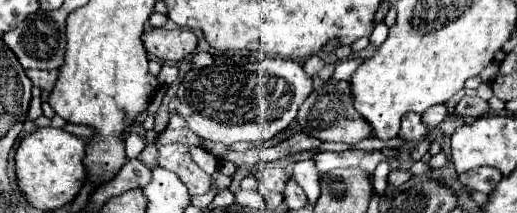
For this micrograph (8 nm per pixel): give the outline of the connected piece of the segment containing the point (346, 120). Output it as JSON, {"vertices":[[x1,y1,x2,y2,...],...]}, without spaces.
{"vertices":[[330,82,328,90,324,88,322,92,314,92,310,100,306,100,304,106,298,110,298,124,302,126,302,132,322,140,322,142,346,142,346,144,356,144,364,138,370,136,370,126,362,116,354,110,352,98,350,98,350,84,348,82]]}

